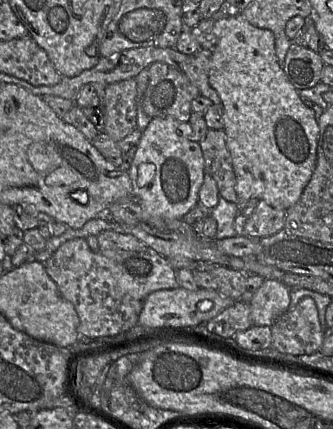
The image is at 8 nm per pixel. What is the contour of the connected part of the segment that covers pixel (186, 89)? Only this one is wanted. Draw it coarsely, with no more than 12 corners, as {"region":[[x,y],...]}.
{"region":[[152,63],[140,101],[152,118],[189,121],[200,94],[182,71]]}

